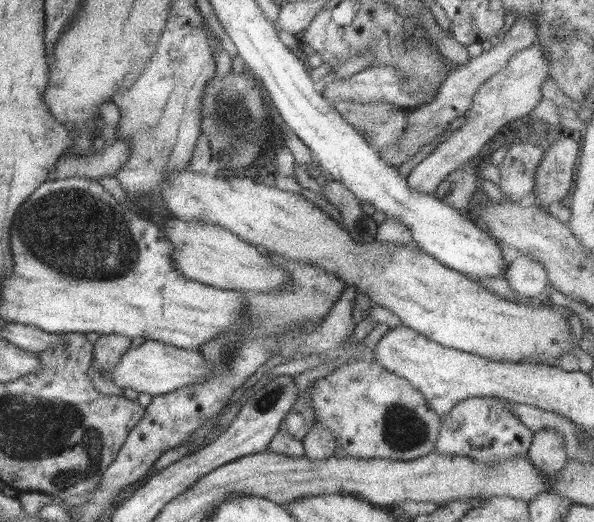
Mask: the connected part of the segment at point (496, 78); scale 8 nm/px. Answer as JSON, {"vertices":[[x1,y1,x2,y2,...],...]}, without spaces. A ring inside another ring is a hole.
{"vertices":[[533,44,523,51,517,51,514,57,509,59,509,63,503,67,496,75,493,75,485,83,482,83,475,96,471,108,465,112,465,124,455,131,445,142,441,142,427,158,418,163,407,176,407,184,417,192,423,194,433,194,439,183,459,167,465,161,469,161,480,155,487,153,491,148,491,137,507,123,519,119,526,119,530,111,533,111,543,99,543,81,551,78,549,74,549,57,547,51,538,45]]}

